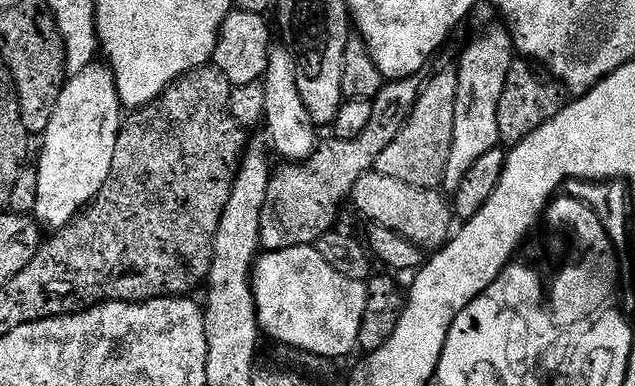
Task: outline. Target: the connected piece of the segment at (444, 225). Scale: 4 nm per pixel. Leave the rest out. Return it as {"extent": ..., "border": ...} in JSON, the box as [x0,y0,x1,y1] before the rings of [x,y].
{"extent":[349,169,456,252],"border":[[[375,169],[356,181],[349,202],[354,203],[355,209],[370,219],[371,224],[379,223],[384,225],[384,229],[392,229],[392,233],[400,233],[400,237],[412,241],[423,252],[437,252],[452,238],[450,226],[456,223],[456,216],[441,190],[404,185],[404,181],[396,181],[396,177],[388,177]]]}

